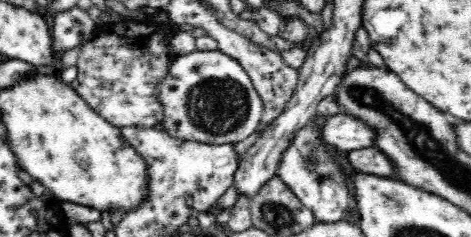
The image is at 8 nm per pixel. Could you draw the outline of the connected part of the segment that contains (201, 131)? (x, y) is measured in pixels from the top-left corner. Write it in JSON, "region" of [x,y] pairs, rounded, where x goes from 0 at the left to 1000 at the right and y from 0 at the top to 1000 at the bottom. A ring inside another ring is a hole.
{"region":[[[463,211],[376,232],[352,333],[335,359],[335,422],[348,439],[344,549],[384,595],[488,616],[531,578],[552,523],[561,439],[527,304]]]}

